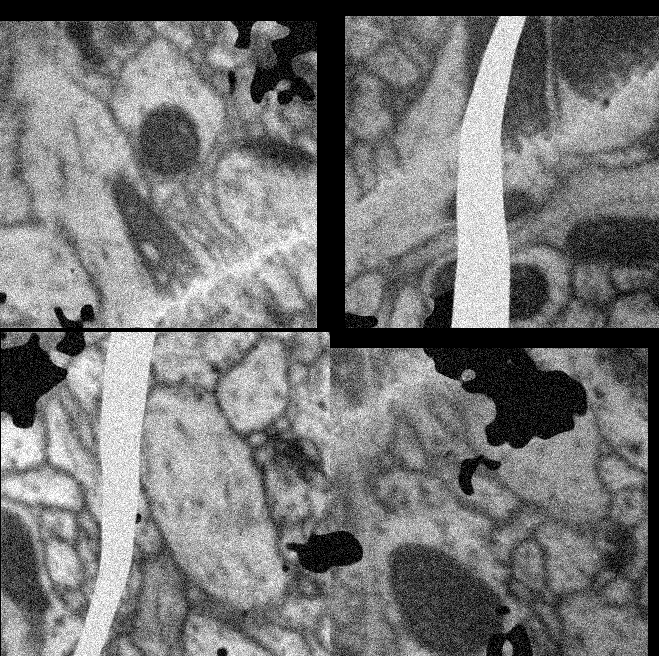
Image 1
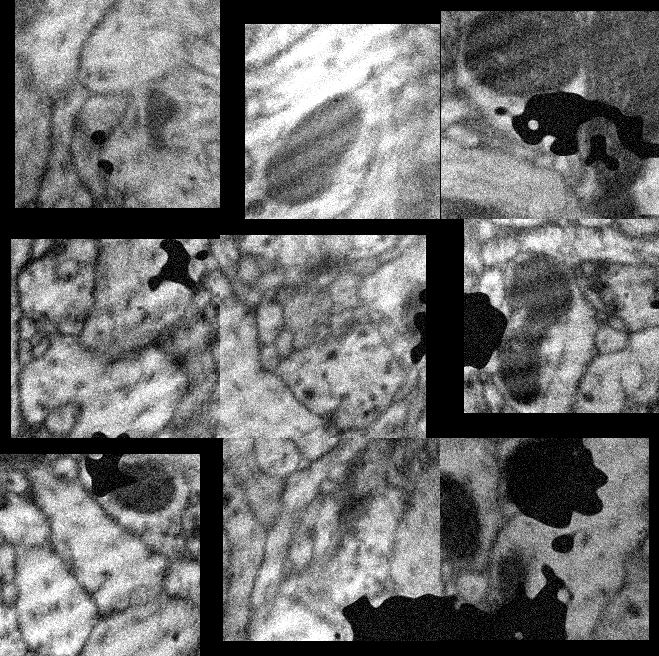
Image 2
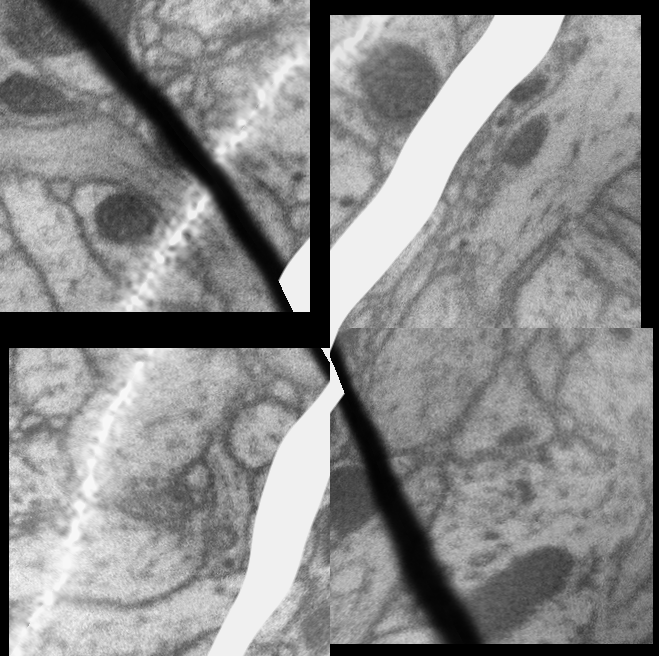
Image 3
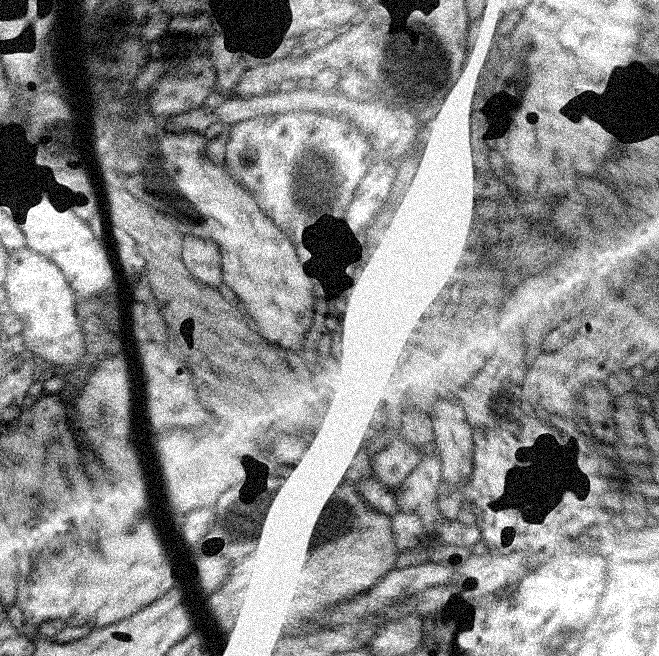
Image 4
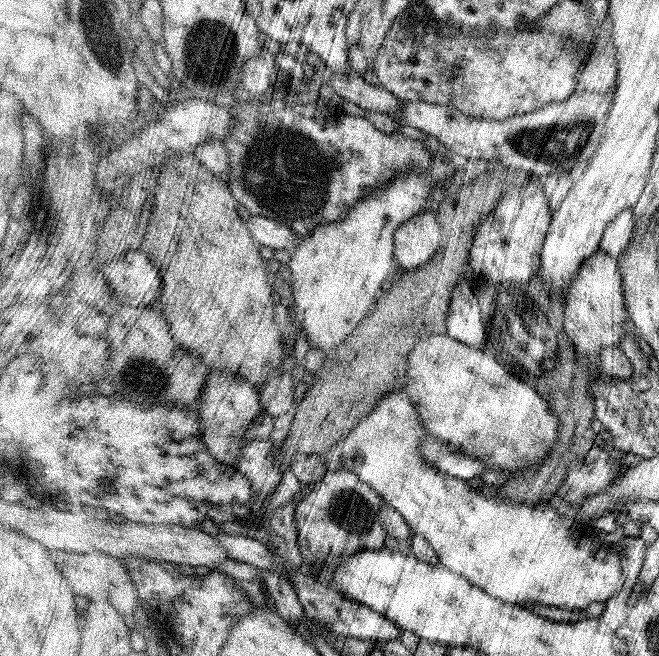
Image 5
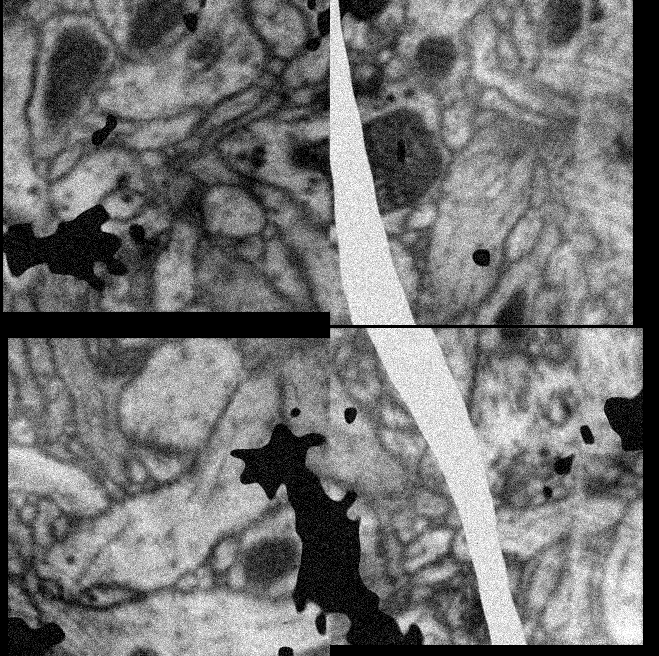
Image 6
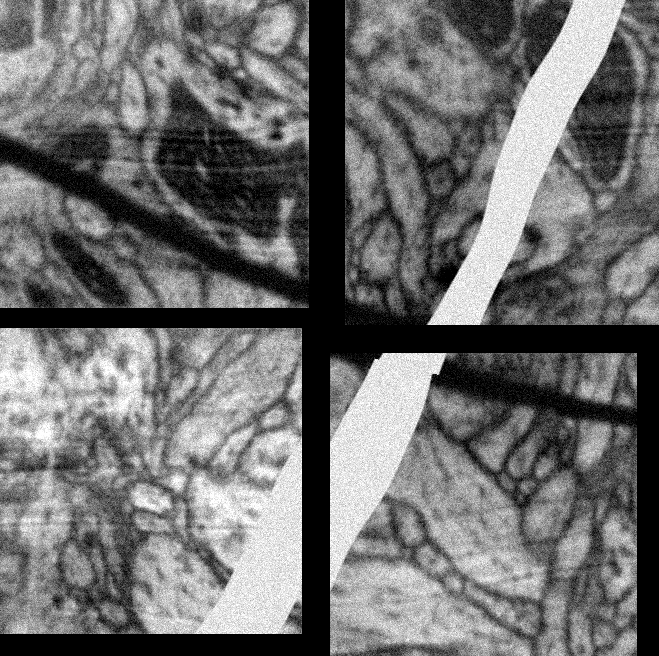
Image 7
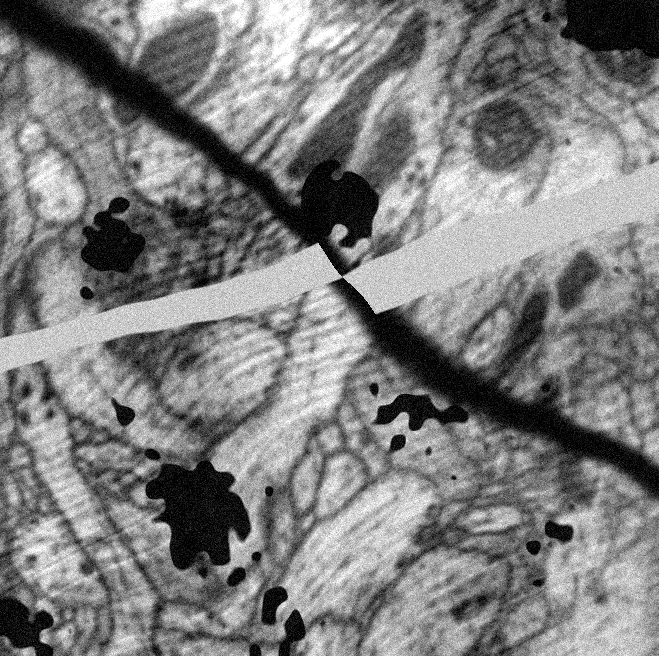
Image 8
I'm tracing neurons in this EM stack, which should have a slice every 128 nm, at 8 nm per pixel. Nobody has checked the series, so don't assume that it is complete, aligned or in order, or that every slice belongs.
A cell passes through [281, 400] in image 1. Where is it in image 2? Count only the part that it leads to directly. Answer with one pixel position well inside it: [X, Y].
[57, 618]

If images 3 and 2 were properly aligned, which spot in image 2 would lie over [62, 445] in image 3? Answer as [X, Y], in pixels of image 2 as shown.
[101, 243]

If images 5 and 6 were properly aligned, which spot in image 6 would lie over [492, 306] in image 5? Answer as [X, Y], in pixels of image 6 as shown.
[134, 278]

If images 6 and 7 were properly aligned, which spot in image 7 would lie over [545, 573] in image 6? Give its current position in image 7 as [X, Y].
[68, 545]

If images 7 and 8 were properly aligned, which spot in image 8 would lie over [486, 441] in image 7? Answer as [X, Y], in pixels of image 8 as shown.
[198, 442]

